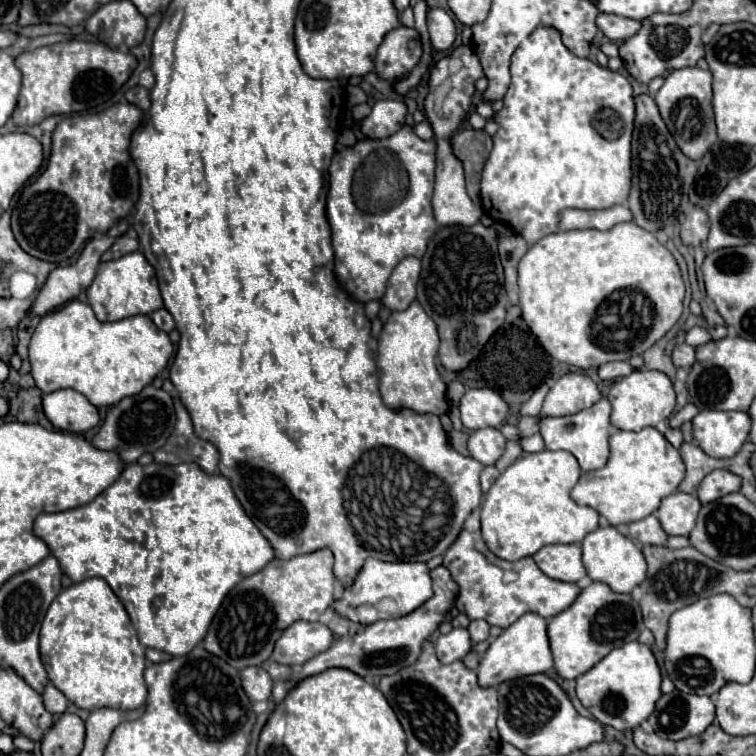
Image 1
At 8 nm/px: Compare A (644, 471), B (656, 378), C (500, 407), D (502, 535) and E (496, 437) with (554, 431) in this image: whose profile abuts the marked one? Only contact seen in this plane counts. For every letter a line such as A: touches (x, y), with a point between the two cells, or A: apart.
A: touches (607, 459)
B: touches (610, 412)
C: apart
D: touches (569, 452)
E: apart

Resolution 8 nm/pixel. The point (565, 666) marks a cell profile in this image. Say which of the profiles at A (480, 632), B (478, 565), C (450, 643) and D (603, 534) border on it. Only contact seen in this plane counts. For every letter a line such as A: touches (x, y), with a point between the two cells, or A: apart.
A: apart
B: touches (568, 606)
C: apart
D: touches (610, 587)

